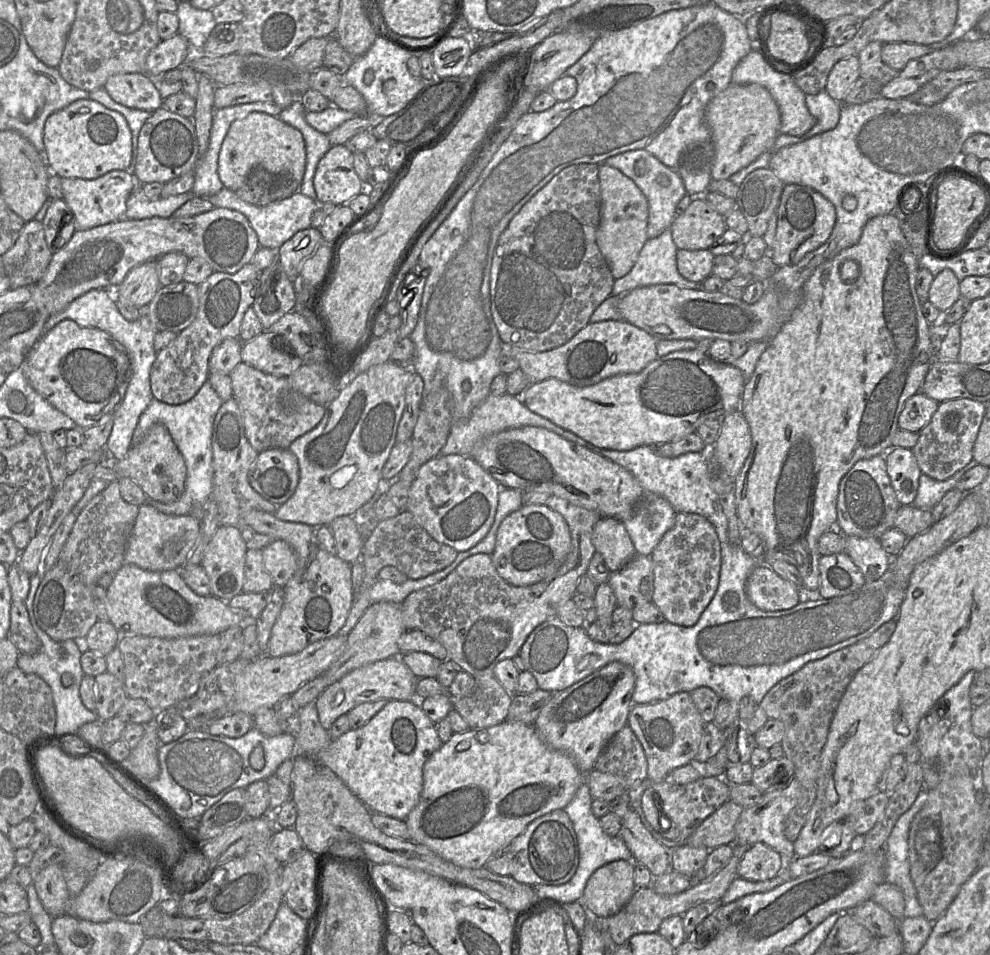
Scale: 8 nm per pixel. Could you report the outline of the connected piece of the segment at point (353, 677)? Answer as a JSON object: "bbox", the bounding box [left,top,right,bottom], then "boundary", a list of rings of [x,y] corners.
{"bbox":[315,657,418,731],"boundary":[[[400,657],[387,658],[356,668],[329,685],[315,700],[320,724],[329,731],[339,716],[347,714],[364,702],[374,702],[379,699],[416,702],[418,679]]]}

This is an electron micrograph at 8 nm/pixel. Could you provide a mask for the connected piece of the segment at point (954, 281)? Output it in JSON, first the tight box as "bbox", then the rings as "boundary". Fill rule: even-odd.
{"bbox":[927,270,961,313],"boundary":[[[942,270],[933,279],[927,300],[942,313],[945,313],[961,296],[959,282],[952,270]]]}

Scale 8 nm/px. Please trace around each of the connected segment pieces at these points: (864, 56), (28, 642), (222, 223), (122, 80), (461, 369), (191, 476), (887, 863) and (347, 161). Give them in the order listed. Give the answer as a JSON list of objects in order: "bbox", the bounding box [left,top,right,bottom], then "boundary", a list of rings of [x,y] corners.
[{"bbox":[858,41,899,85],"boundary":[[[873,41],[867,44],[858,54],[860,76],[878,80],[882,85],[887,84],[898,75],[899,71],[886,65],[881,58],[883,43]]]},{"bbox":[8,601,41,655],"boundary":[[[12,601],[11,603],[8,638],[20,653],[34,655],[41,650],[41,641],[30,623],[24,602]]]},{"bbox":[35,207,259,315],"boundary":[[[214,207],[209,212],[186,218],[121,219],[88,230],[76,230],[68,243],[53,253],[48,268],[35,285],[41,290],[45,306],[52,315],[61,312],[74,299],[92,289],[107,289],[111,292],[134,267],[150,260],[157,260],[169,252],[183,253],[189,259],[203,259],[214,272],[234,274],[251,262],[259,247],[257,235],[248,219],[242,213],[228,208]]]},{"bbox":[103,73,163,113],"boundary":[[[119,73],[110,76],[103,89],[117,103],[153,113],[163,106],[157,79],[146,73]]]},{"bbox":[404,2,751,424],"boundary":[[[705,2],[701,5],[683,9],[670,10],[656,17],[647,19],[637,25],[621,30],[605,33],[597,38],[591,48],[562,76],[571,76],[576,79],[576,93],[565,101],[557,101],[552,107],[542,112],[528,111],[522,115],[514,125],[508,137],[498,147],[477,181],[457,203],[452,212],[439,226],[435,233],[423,246],[418,259],[418,267],[427,270],[427,278],[422,296],[422,303],[418,322],[409,338],[416,346],[415,357],[411,363],[404,367],[410,368],[424,380],[424,391],[430,391],[430,381],[437,371],[446,375],[447,386],[451,393],[452,424],[461,419],[468,418],[472,411],[490,395],[492,380],[501,373],[499,361],[502,357],[502,340],[499,336],[491,310],[490,295],[490,268],[495,246],[499,236],[507,227],[512,217],[521,207],[552,177],[562,169],[574,164],[601,164],[607,158],[631,150],[646,150],[655,156],[665,166],[676,170],[684,151],[692,144],[701,144],[711,141],[710,128],[705,121],[705,109],[708,103],[731,84],[732,72],[736,65],[751,51],[750,40],[743,18],[734,16],[717,5]]]},{"bbox":[131,381,222,516],"boundary":[[[206,381],[198,392],[189,401],[170,405],[155,398],[151,400],[141,414],[131,440],[131,446],[139,445],[145,438],[148,430],[155,424],[164,425],[178,450],[182,454],[186,465],[185,488],[181,497],[172,503],[155,501],[146,495],[146,504],[158,511],[174,516],[189,515],[194,508],[203,508],[210,499],[213,484],[213,455],[212,455],[212,426],[213,421],[222,404],[221,398]]]},{"bbox":[883,789,928,918],"boundary":[[[922,789],[912,806],[897,820],[883,851],[885,882],[898,886],[903,892],[905,918],[923,916],[923,909],[910,876],[908,837],[911,822],[925,805],[927,797],[928,791]]]},{"bbox":[313,144,364,206],"boundary":[[[343,144],[331,146],[321,158],[313,183],[317,201],[336,206],[347,204],[364,190],[354,170],[353,153]]]}]

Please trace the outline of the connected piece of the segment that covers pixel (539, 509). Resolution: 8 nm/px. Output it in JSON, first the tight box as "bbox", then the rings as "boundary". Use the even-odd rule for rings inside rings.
{"bbox":[491,504,571,586],"boundary":[[[526,504],[501,522],[491,558],[508,583],[528,586],[553,575],[571,550],[571,533],[565,518],[546,504]]]}

